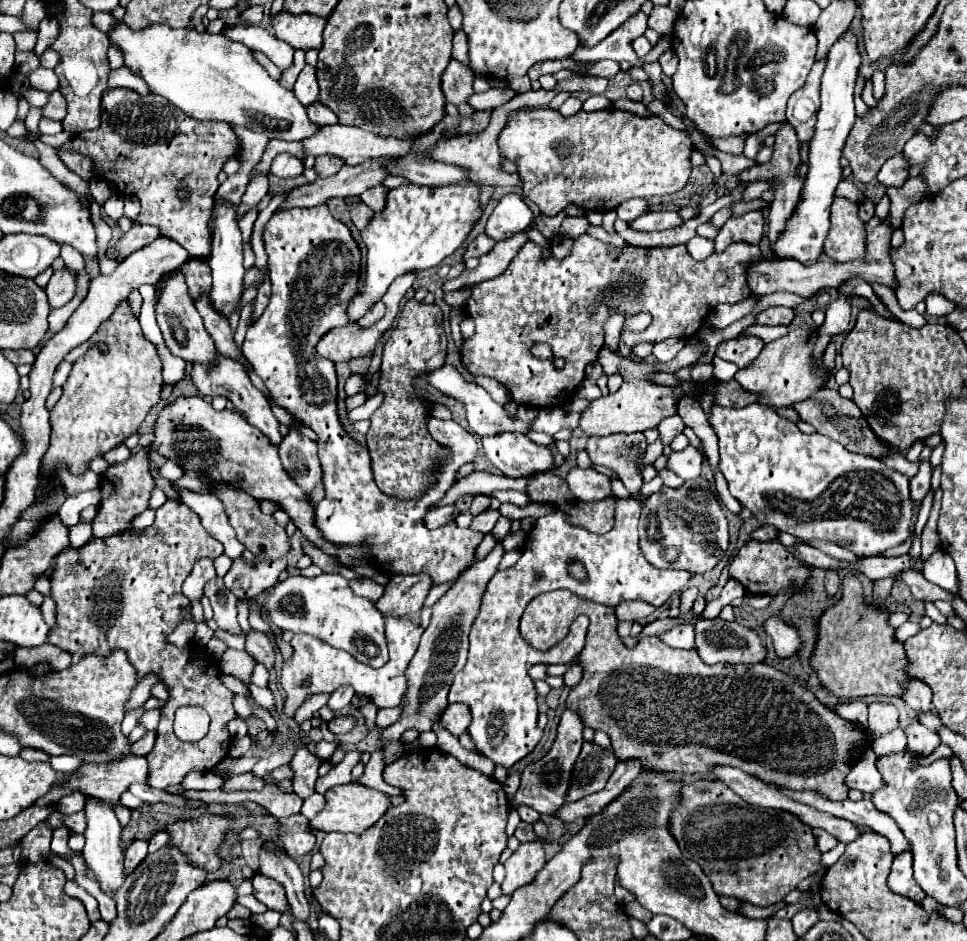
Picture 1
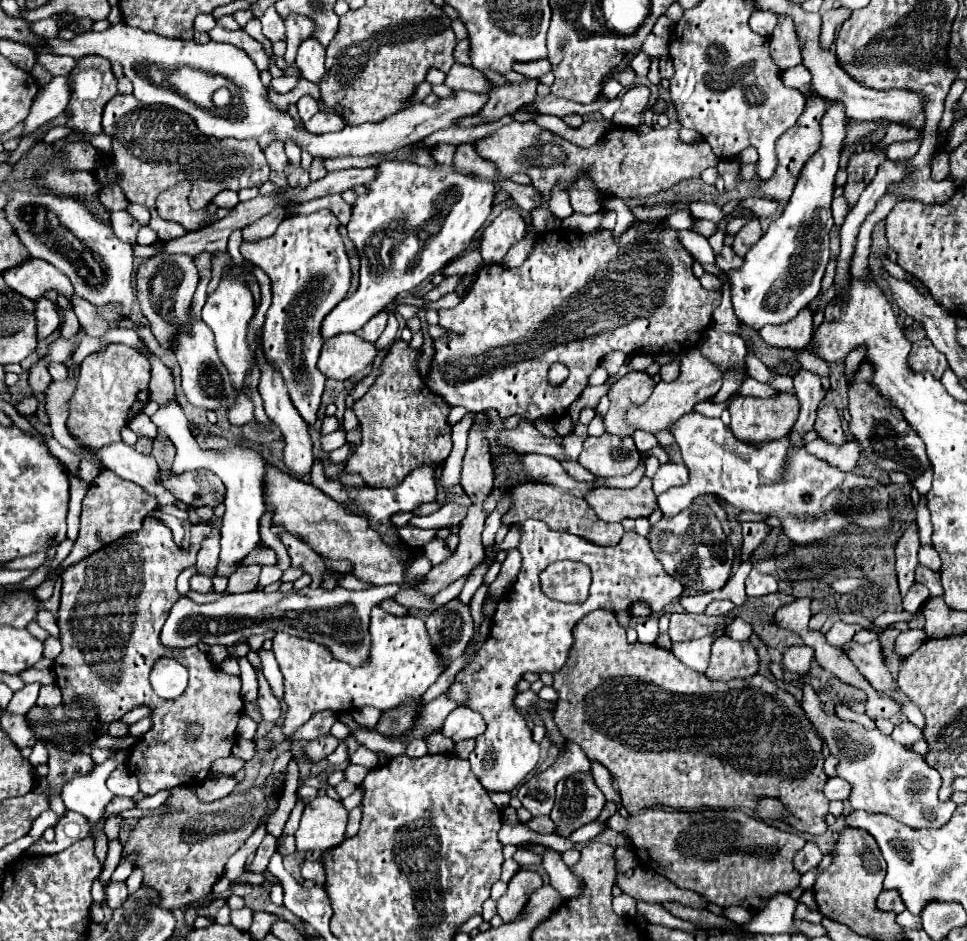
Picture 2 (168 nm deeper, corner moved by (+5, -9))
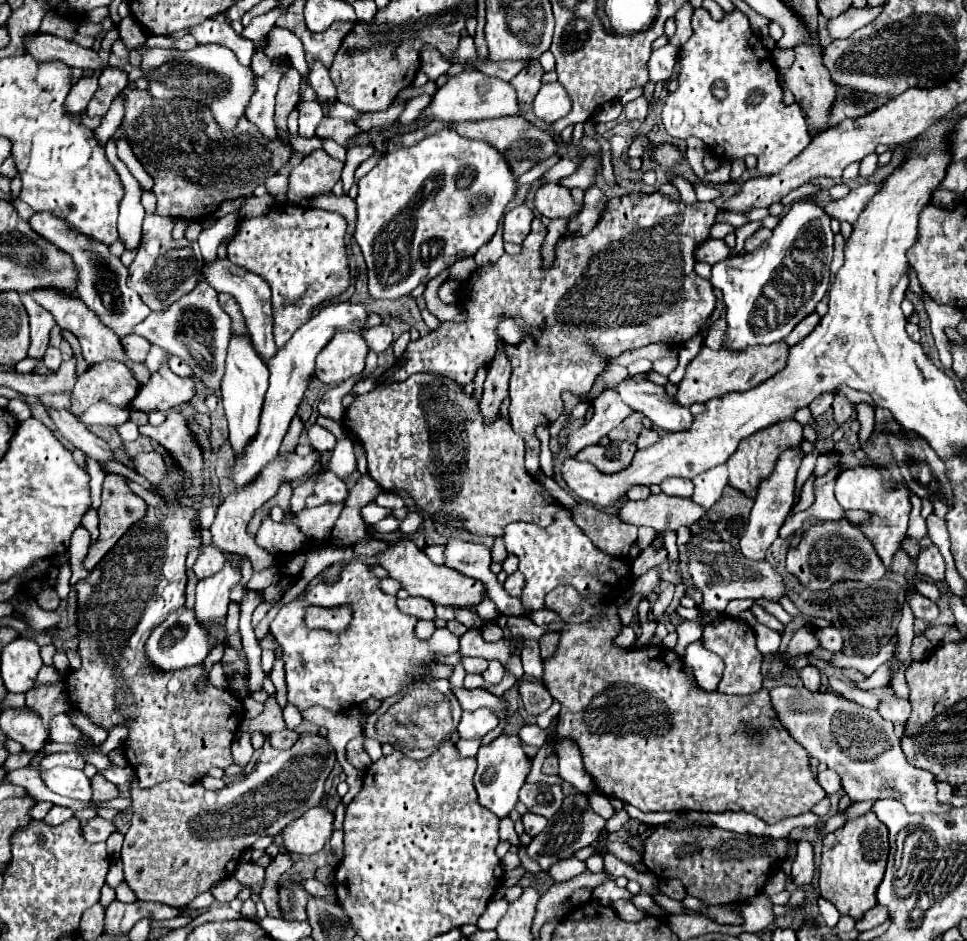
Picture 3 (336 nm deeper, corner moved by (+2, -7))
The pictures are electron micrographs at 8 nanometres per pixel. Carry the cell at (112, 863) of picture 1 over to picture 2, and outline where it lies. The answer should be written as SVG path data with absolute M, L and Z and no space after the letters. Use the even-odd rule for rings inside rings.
M120 750L104 764L96 766L90 774L78 776L68 784L64 784L62 802L66 804L66 808L80 812L88 820L90 826L88 838L92 840L96 840L98 824L104 820L106 804L114 798L114 794L106 788L106 778L116 768L126 768L126 760L128 760L128 750Z

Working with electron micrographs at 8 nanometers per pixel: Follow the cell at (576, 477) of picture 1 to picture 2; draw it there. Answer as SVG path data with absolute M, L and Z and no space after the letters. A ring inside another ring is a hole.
M648 476L630 490L620 488L594 488L588 492L586 502L604 522L620 522L622 518L650 516L656 506L652 482Z

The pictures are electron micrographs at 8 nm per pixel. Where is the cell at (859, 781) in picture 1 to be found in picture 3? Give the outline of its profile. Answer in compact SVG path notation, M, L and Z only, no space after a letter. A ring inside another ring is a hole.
M831 770L819 772L819 774L817 774L817 780L819 780L821 788L823 788L827 794L833 794L833 792L837 792L837 790L841 788L839 776L835 776L835 772L831 772Z

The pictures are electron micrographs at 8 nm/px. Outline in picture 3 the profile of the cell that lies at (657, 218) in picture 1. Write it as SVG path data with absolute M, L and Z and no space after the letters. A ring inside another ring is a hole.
M813 200L797 202L789 208L789 212L781 218L781 224L773 230L773 236L765 244L765 248L757 248L755 252L727 258L713 266L711 284L713 288L723 292L725 302L725 340L723 348L739 352L749 346L757 344L773 344L789 336L789 332L805 318L809 316L817 302L827 294L829 290L829 264L833 256L833 232L829 228L831 218L825 214L825 210L815 204Z

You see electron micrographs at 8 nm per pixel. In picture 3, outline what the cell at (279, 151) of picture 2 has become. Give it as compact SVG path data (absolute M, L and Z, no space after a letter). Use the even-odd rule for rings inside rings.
M269 70L263 76L255 78L255 92L249 98L249 104L245 108L247 118L267 136L277 138L275 122L273 122L273 110L275 110L275 94L279 86L281 74L277 70Z

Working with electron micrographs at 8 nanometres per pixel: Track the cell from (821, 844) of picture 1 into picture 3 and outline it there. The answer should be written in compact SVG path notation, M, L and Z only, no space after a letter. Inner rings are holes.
M799 842L797 844L797 860L793 862L793 870L791 870L791 880L797 886L805 886L811 884L813 880L813 846L809 842Z

